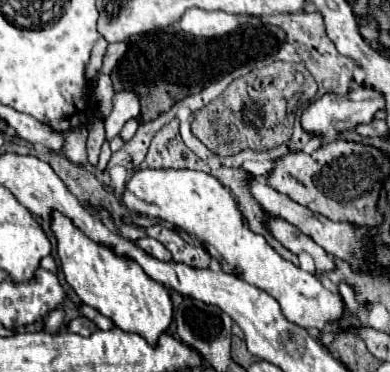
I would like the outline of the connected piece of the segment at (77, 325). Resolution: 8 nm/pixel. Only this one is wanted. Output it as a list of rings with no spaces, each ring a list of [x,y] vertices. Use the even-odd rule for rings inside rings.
[[[78,317],[78,319],[70,321],[68,329],[64,329],[64,331],[72,331],[72,333],[78,333],[78,335],[82,335],[82,337],[88,337],[88,335],[92,335],[94,331],[98,331],[98,327],[96,327],[96,323],[90,321],[88,317]]]

